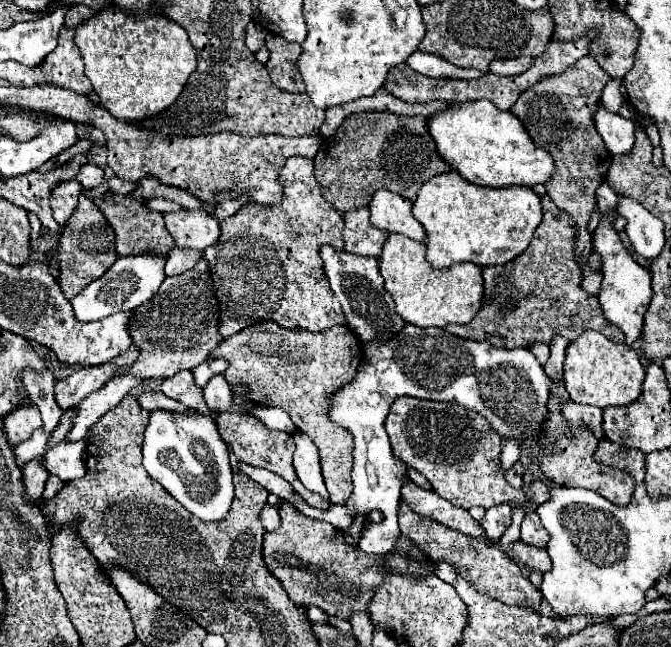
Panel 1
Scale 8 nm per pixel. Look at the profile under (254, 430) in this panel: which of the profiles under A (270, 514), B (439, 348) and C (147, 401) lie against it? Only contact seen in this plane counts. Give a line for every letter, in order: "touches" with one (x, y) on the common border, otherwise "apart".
A: apart
B: touches (288, 483)
C: apart

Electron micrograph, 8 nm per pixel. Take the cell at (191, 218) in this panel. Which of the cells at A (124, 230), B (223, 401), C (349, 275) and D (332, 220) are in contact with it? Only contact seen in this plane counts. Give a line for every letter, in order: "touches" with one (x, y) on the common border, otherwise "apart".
A: touches (168, 231)
B: apart
C: apart
D: touches (216, 240)

